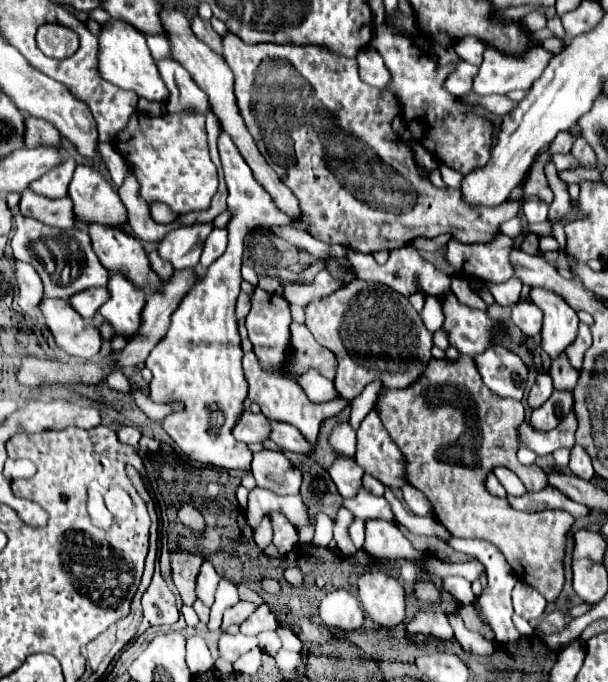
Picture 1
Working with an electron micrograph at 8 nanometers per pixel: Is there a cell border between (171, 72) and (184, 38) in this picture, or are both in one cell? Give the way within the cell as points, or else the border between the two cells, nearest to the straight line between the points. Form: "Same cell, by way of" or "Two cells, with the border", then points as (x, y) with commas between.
Two cells, with the border (174, 60), (188, 71), (196, 85), (208, 96), (211, 110)

